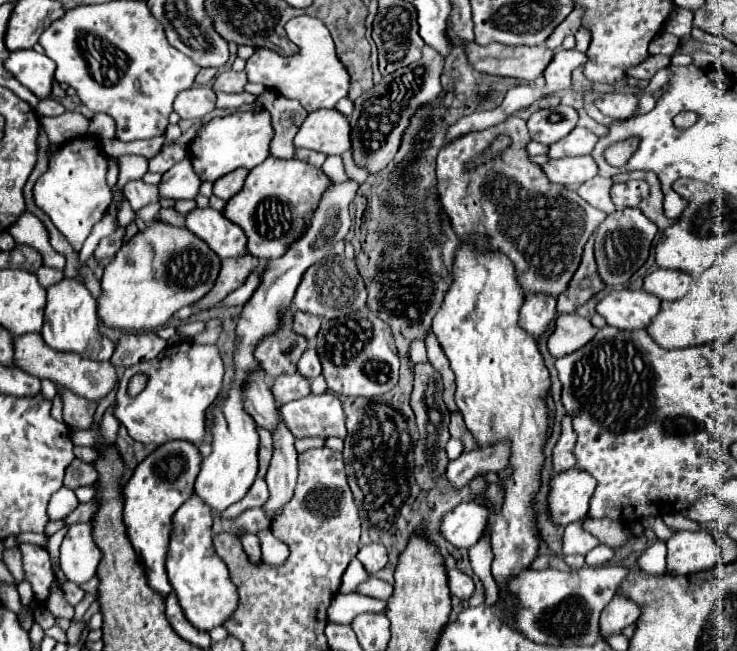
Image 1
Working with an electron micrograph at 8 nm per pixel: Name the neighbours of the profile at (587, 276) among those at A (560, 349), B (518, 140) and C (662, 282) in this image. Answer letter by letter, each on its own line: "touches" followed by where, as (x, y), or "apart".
A: touches (567, 312)
B: touches (578, 265)
C: apart

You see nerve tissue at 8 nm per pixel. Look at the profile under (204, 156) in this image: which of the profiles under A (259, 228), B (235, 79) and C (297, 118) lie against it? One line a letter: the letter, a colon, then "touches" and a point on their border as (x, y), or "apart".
A: touches (260, 163)
B: apart
C: touches (271, 127)

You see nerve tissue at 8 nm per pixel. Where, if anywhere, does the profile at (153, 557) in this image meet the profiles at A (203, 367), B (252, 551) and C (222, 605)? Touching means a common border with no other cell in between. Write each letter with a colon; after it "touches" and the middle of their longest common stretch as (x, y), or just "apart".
A: touches (177, 439)
B: apart
C: touches (168, 542)

